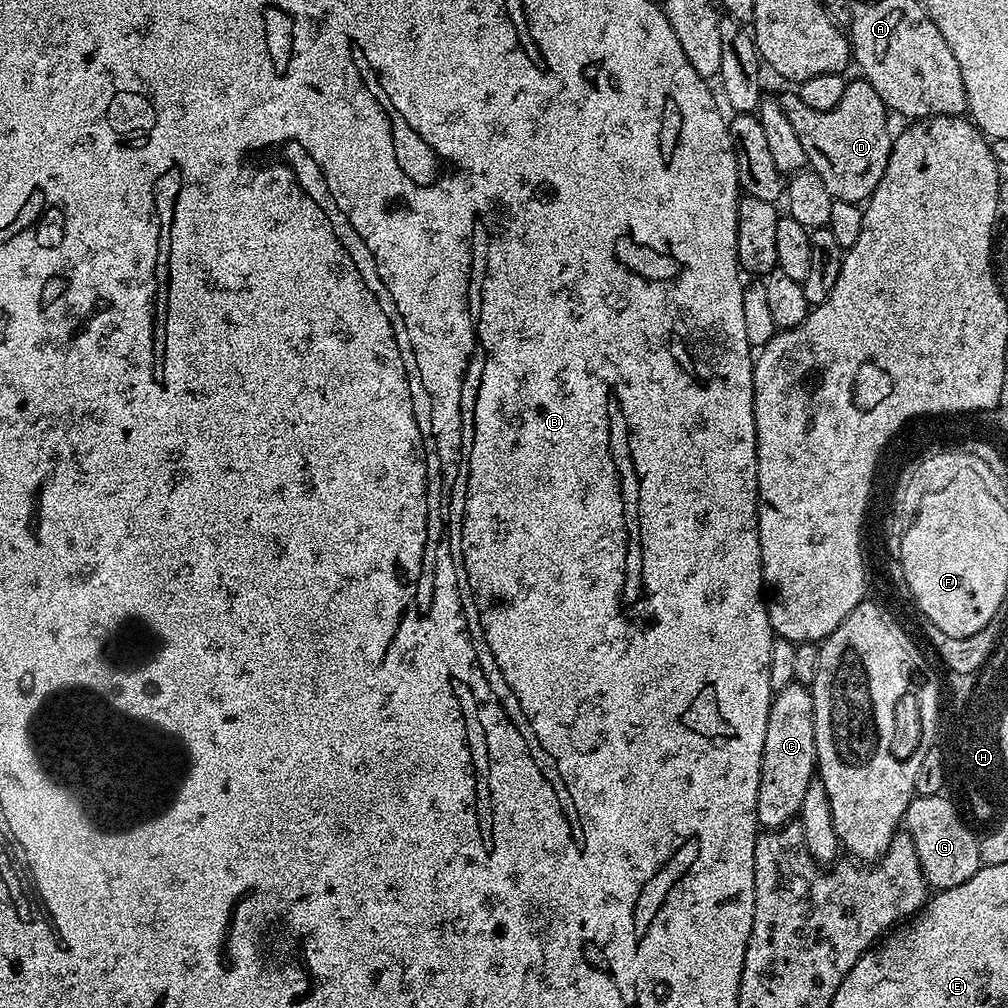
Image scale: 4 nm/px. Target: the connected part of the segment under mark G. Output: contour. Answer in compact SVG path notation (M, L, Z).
M948 794L913 795L902 824L914 842L914 850L918 854L918 862L922 866L924 881L928 883L929 889L962 886L962 882L974 878L974 874L982 866L977 833L968 829L967 822L960 817L955 802Z

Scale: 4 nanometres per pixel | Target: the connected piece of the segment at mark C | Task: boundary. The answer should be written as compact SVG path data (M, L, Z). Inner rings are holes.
M793 682L773 695L770 714L766 718L766 742L758 782L757 825L771 830L795 821L800 814L802 798L817 772L812 689Z

